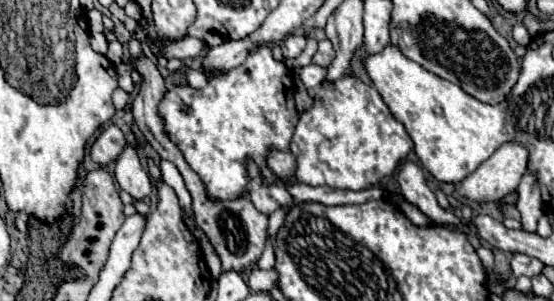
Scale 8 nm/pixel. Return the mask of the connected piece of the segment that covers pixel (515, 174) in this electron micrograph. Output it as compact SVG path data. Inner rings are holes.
M503 143L475 173L463 179L459 193L471 201L499 201L517 189L523 173L527 173L529 151L519 143Z

